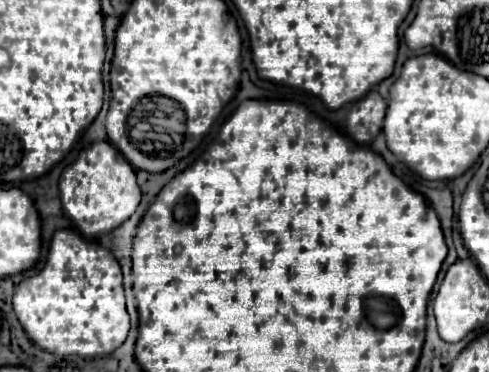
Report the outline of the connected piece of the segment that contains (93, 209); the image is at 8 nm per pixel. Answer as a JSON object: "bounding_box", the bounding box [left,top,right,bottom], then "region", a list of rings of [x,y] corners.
{"bounding_box":[58,141,140,237],"region":[[[98,141],[84,149],[76,163],[64,169],[58,185],[62,207],[84,237],[96,237],[100,233],[114,231],[126,219],[130,219],[140,205],[136,171],[130,167],[130,163],[126,163],[126,157],[108,141]]]}

